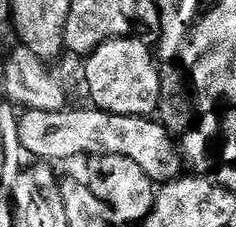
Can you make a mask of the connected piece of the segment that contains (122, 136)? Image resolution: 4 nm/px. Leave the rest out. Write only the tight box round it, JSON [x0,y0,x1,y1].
[16,105,186,185]

